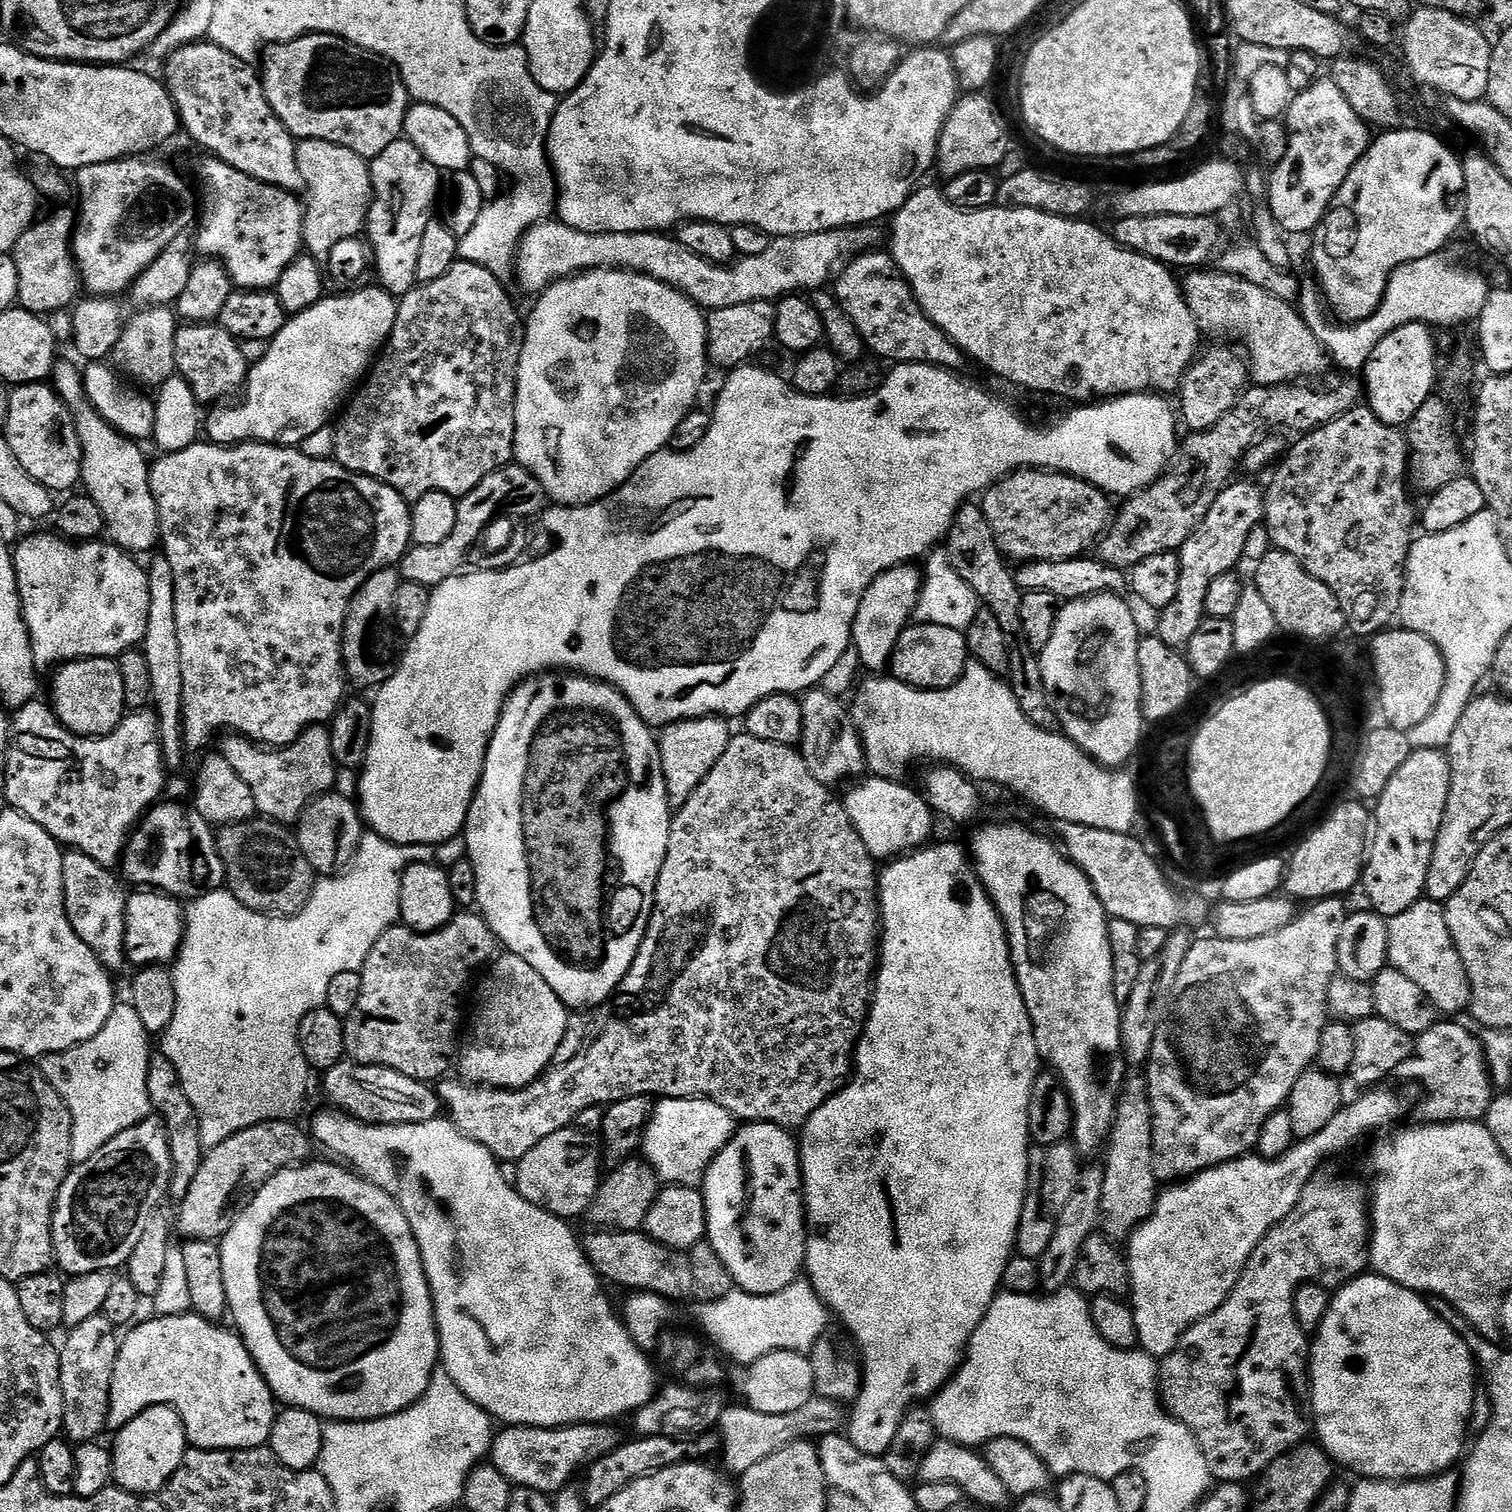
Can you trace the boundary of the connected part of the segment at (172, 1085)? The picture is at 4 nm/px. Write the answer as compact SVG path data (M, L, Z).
M161 1054L148 1057L146 1070L146 1094L150 1094L155 1115L163 1120L170 1144L170 1162L172 1163L172 1177L168 1183L167 1199L179 1202L186 1198L190 1191L190 1182L194 1182L194 1174L198 1174L198 1166L204 1161L205 1149L199 1134L199 1114L195 1112L186 1090L179 1080L178 1072L168 1058Z

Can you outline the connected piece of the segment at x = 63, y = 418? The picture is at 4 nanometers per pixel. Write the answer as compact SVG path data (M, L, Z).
M47 383L21 384L11 389L10 414L6 426L2 430L3 435L8 437L10 450L14 458L42 486L46 486L54 494L68 494L73 491L75 484L81 483L80 471L82 470L82 446L78 438L78 430L70 410L62 402L62 398L56 393L55 388Z

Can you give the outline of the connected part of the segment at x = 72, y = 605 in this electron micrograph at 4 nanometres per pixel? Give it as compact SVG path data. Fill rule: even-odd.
M25 535L12 554L20 605L37 669L52 670L70 660L119 658L124 652L139 649L150 615L150 582L145 565L111 542L69 542L51 535Z

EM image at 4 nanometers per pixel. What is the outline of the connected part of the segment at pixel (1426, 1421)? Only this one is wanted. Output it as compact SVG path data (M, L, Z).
M1365 1274L1358 1276L1356 1279L1351 1280L1348 1284L1345 1284L1343 1288L1339 1289L1332 1297L1332 1305L1330 1310L1326 1314L1326 1318L1322 1322L1322 1326L1314 1333L1314 1339L1310 1344L1310 1383L1312 1385L1312 1414L1314 1417L1314 1432L1318 1437L1318 1443L1329 1456L1332 1457L1333 1461L1337 1465L1345 1464L1348 1468L1353 1468L1356 1472L1361 1472L1359 1475L1364 1478L1371 1478L1374 1480L1391 1480L1393 1482L1403 1482L1406 1480L1428 1480L1432 1476L1442 1476L1453 1471L1452 1467L1461 1463L1462 1457L1466 1452L1466 1445L1469 1443L1468 1440L1468 1423L1472 1420L1472 1411L1476 1408L1476 1380L1478 1384L1478 1361L1475 1356L1472 1355L1470 1349L1468 1349L1468 1343L1461 1338L1449 1326L1445 1320L1439 1316L1434 1309L1432 1309L1431 1303L1421 1293L1416 1292L1412 1288L1407 1288L1401 1284L1396 1284L1393 1280L1387 1280L1386 1277L1379 1274Z

